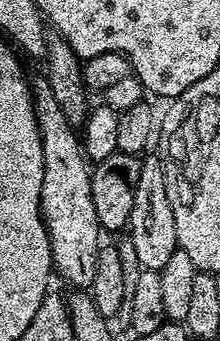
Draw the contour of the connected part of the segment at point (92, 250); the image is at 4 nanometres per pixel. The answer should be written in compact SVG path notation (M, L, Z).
M32 76L29 86L44 154L40 202L42 220L46 223L46 233L50 239L52 268L71 284L71 289L89 290L96 278L96 258L100 247L100 225L96 218L96 206L92 203L92 168L82 147L81 137L77 131L74 132L75 127L58 105L46 76Z

